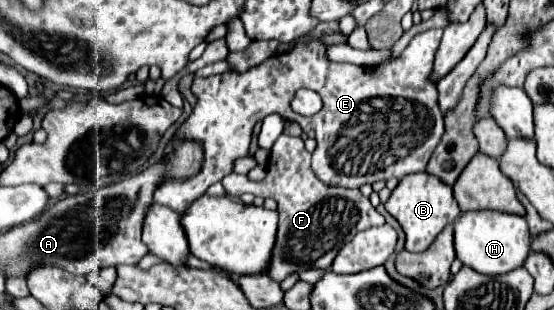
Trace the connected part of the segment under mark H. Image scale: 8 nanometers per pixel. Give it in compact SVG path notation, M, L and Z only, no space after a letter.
M477 210L463 212L453 224L453 244L457 258L471 266L473 270L489 276L505 274L511 268L523 266L529 256L529 228L523 216L497 212L497 210Z

